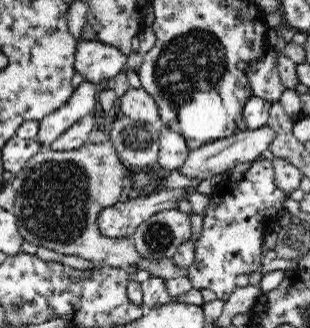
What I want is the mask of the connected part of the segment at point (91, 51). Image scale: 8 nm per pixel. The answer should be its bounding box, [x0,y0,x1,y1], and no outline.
[74,42,127,85]

